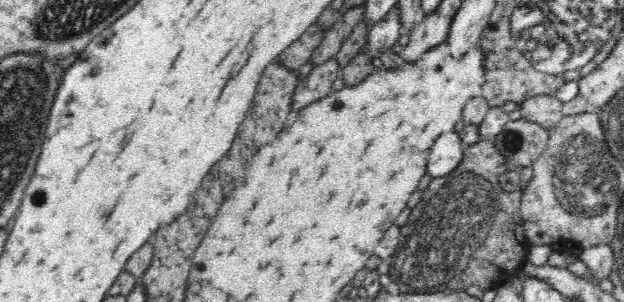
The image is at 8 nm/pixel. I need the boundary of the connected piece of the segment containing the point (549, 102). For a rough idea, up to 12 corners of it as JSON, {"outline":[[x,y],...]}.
{"outline":[[553,95],[525,100],[523,119],[554,130],[563,102]]}

